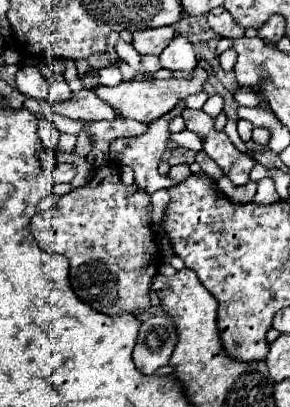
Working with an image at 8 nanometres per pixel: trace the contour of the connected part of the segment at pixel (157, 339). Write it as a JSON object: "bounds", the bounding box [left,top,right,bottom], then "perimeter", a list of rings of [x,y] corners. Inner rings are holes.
{"bounds":[133,315,177,375],"perimeter":[[[153,315],[141,323],[137,343],[133,349],[135,367],[143,375],[151,375],[155,369],[167,365],[173,347],[177,343],[177,333],[171,317]]]}

